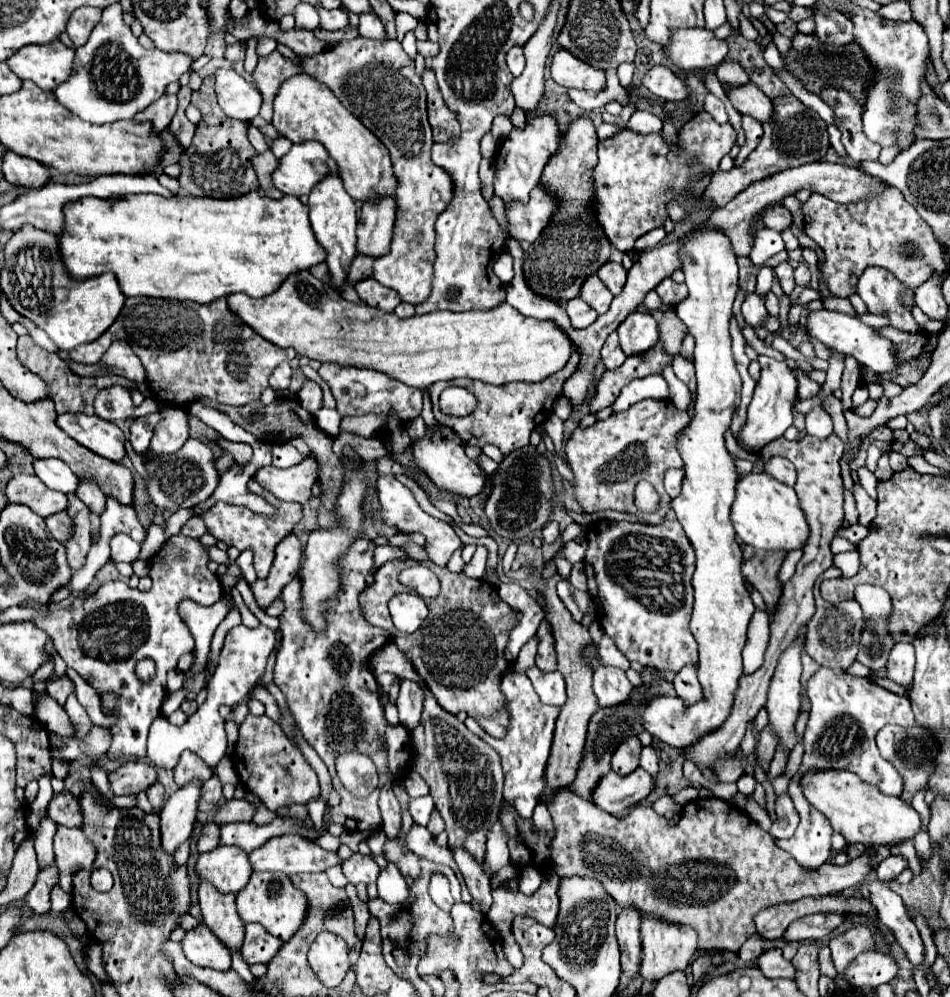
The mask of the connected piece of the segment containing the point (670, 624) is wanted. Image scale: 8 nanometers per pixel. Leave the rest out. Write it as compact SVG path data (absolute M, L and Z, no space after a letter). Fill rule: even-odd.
M604 519L588 525L586 529L586 539L588 539L588 551L584 559L584 569L588 577L588 591L598 607L598 623L604 629L604 633L614 639L616 647L626 655L628 661L638 661L644 667L654 667L654 669L666 669L666 671L678 671L684 665L696 663L698 661L698 645L694 637L690 635L690 613L692 613L692 599L694 599L694 589L692 589L692 575L694 575L694 549L678 521L664 521L660 525L642 525L642 523L630 523L630 521L614 521L614 519Z

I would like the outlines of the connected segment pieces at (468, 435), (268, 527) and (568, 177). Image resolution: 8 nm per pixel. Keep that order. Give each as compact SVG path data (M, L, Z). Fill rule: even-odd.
M574 351L572 357L570 357L570 361L566 363L566 367L562 371L546 377L540 383L506 383L502 387L494 387L494 385L486 385L482 381L458 379L458 381L440 381L440 383L434 383L434 385L430 385L430 389L426 389L426 393L428 393L430 401L432 401L434 417L442 425L446 425L454 433L458 433L458 437L462 437L462 441L466 441L470 445L478 445L478 447L484 447L486 443L492 443L504 455L508 455L514 449L524 447L528 443L530 433L534 431L534 427L542 425L552 415L552 405L562 395L562 385L574 373L576 367L578 367L578 353ZM452 385L464 387L464 389L468 389L476 397L478 405L476 405L476 409L470 415L466 415L466 417L452 417L452 415L440 413L438 397L440 397L440 393L446 387L452 387Z
M252 479L248 483L248 489L250 489L250 493L264 497L272 507L276 507L276 515L272 515L272 517L270 515L260 515L260 513L254 513L254 511L244 509L244 507L236 507L236 505L228 505L228 503L218 503L208 513L204 513L202 519L204 519L206 527L208 527L208 531L216 539L224 541L226 545L246 545L246 547L250 547L254 551L254 567L256 567L258 579L266 579L268 571L272 567L272 561L274 561L274 549L276 549L276 545L286 535L292 533L294 525L300 521L300 517L302 517L302 505L300 503L289 503L288 501L276 499L270 491L262 489L256 479Z
M578 119L564 135L562 147L544 167L540 183L558 201L558 209L550 225L542 231L542 237L534 241L524 259L524 279L528 287L550 301L570 301L578 297L582 281L596 273L606 261L610 261L612 245L596 219L596 195L594 195L594 165L596 157L596 129L590 119Z

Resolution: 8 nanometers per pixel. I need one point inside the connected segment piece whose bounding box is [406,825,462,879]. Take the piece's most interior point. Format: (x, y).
(419, 839)

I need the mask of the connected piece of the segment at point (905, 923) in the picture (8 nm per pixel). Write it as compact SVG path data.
M872 881L868 885L868 891L870 891L868 901L876 909L878 919L896 935L900 947L906 951L914 969L918 969L922 965L924 945L922 945L916 925L906 915L900 895L896 895L886 883L876 883L876 881Z

